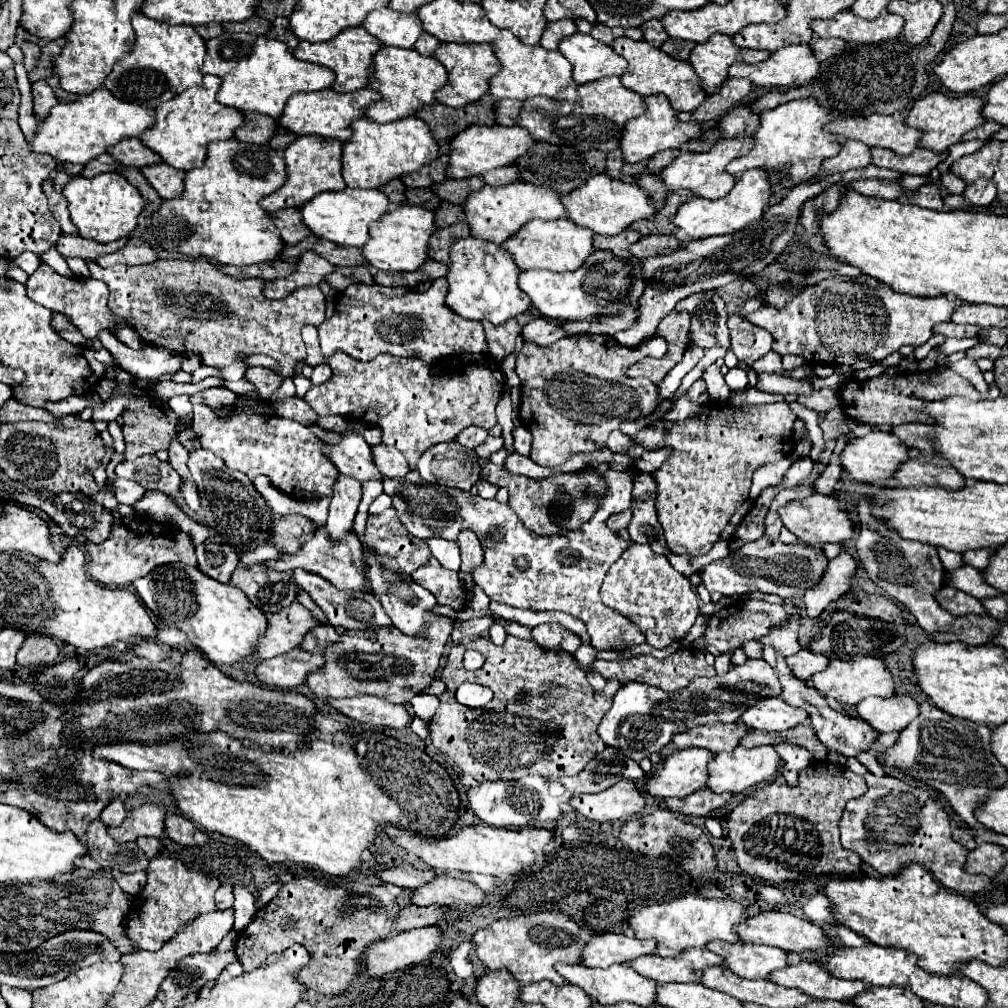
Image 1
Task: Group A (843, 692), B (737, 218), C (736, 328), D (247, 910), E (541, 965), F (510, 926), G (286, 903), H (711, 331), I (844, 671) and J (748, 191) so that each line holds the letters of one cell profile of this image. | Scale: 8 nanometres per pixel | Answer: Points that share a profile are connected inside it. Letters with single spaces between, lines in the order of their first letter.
A I
B J
C
D
E F
G
H

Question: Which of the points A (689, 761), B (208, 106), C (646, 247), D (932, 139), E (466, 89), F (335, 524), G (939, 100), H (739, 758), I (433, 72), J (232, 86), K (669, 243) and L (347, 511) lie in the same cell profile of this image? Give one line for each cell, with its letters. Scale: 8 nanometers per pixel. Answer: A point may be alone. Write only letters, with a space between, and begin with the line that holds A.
A
B
C K
D G
E
F L
H
I
J

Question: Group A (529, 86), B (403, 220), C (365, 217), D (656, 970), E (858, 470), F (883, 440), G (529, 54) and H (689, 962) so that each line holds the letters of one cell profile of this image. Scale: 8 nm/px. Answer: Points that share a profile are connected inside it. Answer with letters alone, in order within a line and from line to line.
A G
B
C
D H
E F

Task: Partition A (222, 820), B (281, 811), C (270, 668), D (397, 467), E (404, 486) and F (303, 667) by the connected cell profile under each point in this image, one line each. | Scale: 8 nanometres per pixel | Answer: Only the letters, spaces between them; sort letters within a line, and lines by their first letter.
A B
C F
D
E

